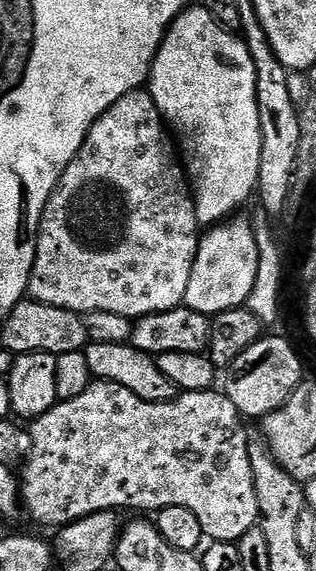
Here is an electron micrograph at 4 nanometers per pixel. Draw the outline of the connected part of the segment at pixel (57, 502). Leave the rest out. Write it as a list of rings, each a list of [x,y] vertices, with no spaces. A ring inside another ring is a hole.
[[[107,380],[91,382],[88,390],[80,394],[80,398],[59,400],[48,410],[48,414],[37,416],[29,425],[30,453],[24,457],[20,472],[20,504],[38,524],[47,524],[51,530],[66,527],[67,524],[82,520],[97,512],[112,512],[122,508],[139,508],[139,513],[156,514],[161,508],[168,506],[184,506],[184,510],[192,510],[196,518],[200,518],[203,537],[214,542],[236,542],[248,530],[252,530],[258,523],[258,507],[256,506],[256,482],[252,478],[252,462],[248,458],[248,446],[251,437],[246,436],[244,417],[232,406],[232,402],[221,391],[184,392],[175,395],[173,400],[164,402],[148,402],[144,398],[136,398],[132,390],[124,390],[124,386],[110,384]]]

